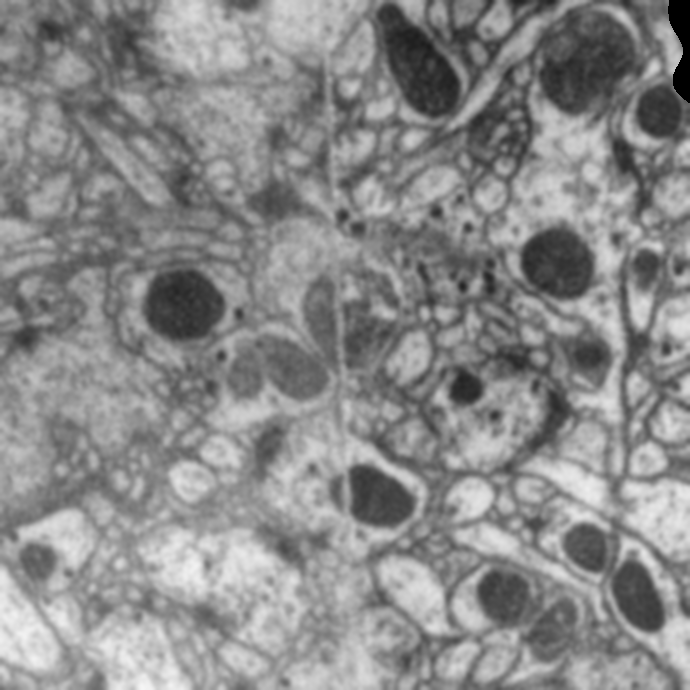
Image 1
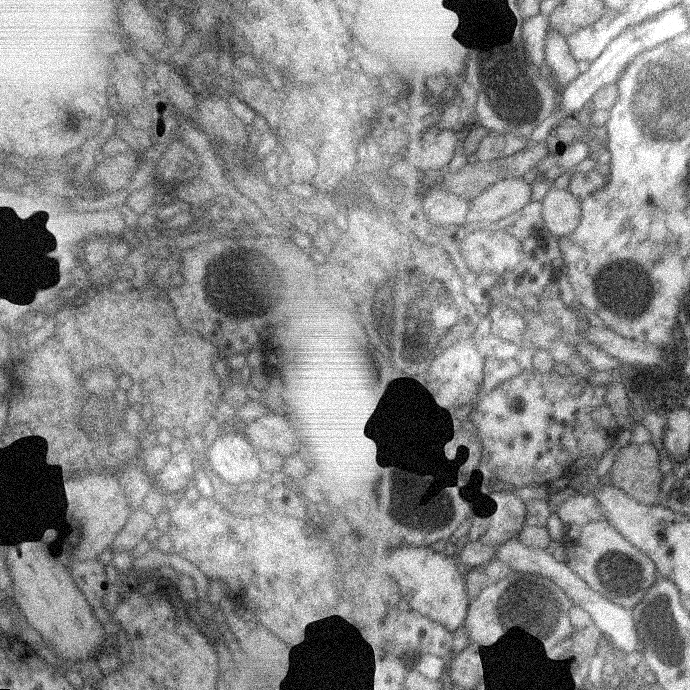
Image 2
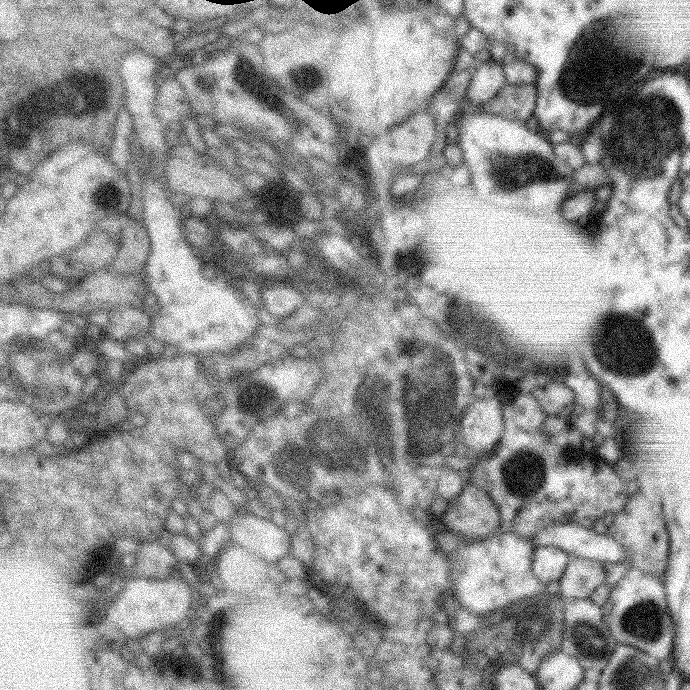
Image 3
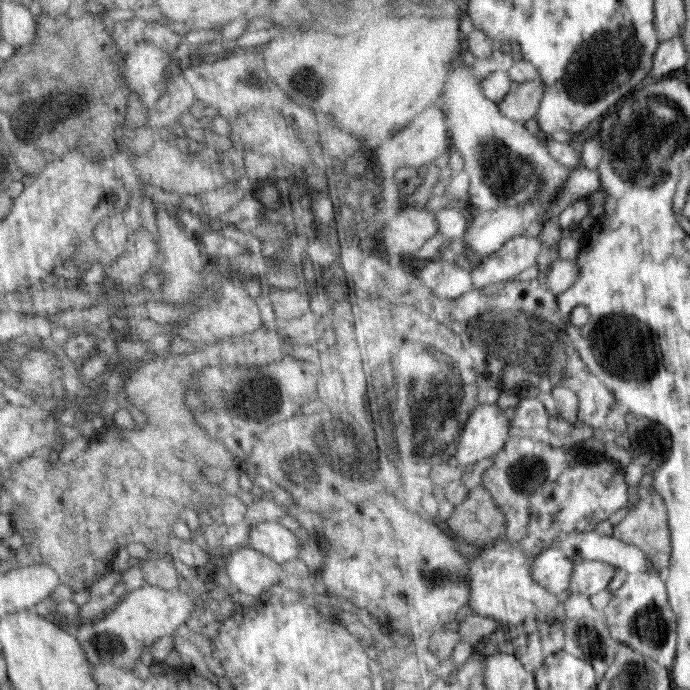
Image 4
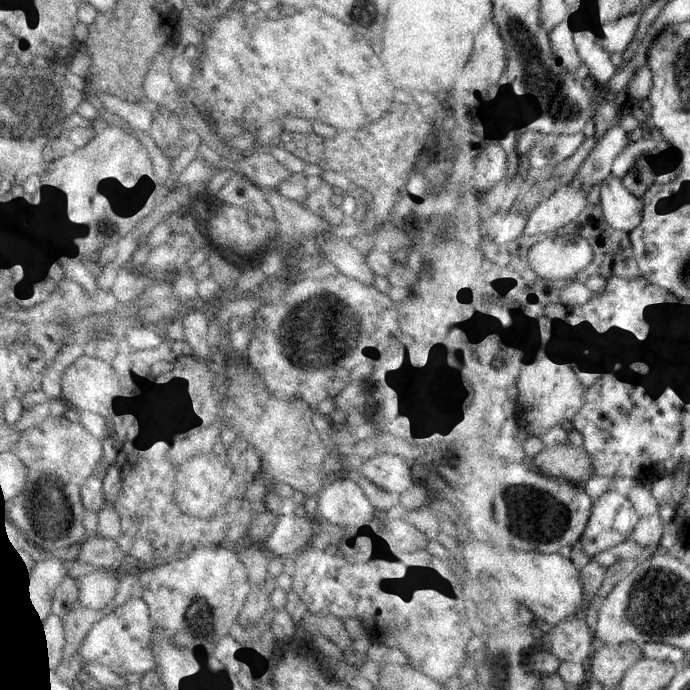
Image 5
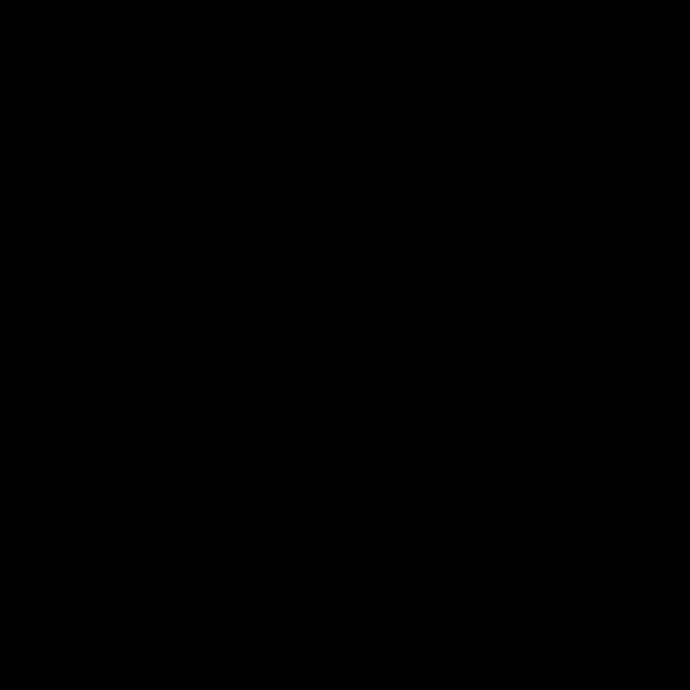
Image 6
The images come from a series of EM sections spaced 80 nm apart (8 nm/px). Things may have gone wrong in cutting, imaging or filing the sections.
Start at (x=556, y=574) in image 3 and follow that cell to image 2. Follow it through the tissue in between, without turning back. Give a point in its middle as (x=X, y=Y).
(x=502, y=515)

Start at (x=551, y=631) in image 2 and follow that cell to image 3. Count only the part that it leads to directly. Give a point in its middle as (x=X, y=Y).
(x=559, y=674)

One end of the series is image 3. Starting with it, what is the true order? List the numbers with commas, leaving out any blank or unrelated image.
3, 4, 1, 2, 5

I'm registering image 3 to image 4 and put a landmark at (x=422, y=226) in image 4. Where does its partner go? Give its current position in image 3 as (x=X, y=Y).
(x=416, y=224)

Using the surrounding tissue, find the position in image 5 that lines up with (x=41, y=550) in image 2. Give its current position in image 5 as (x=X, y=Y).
(x=171, y=627)

